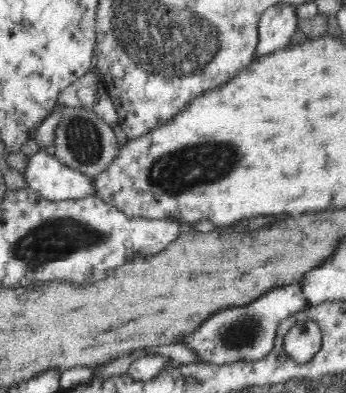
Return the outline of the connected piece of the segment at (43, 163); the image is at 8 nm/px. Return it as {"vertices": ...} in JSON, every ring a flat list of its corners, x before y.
{"vertices":[[38,151,29,158,24,177,31,191,52,202,95,196,95,178,65,165,57,156]]}

